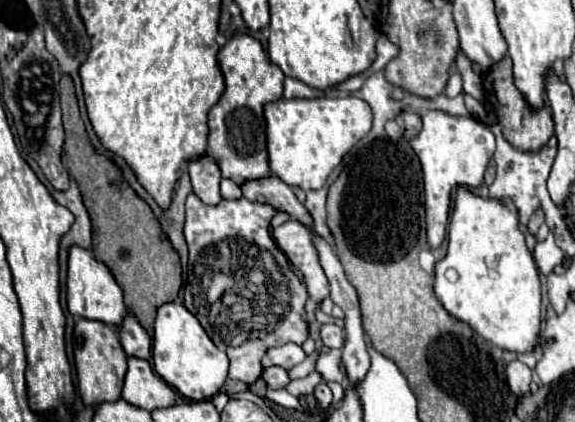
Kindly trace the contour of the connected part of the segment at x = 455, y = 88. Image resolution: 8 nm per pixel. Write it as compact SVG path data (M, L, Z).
M455 71L455 73L451 75L451 79L449 79L449 83L447 83L447 89L445 89L445 93L447 93L449 97L455 97L455 95L459 95L459 93L461 93L461 83L463 83L463 79L461 79L461 73L459 73L459 71Z

